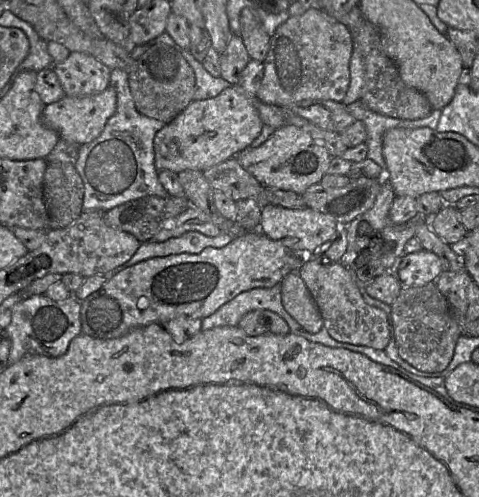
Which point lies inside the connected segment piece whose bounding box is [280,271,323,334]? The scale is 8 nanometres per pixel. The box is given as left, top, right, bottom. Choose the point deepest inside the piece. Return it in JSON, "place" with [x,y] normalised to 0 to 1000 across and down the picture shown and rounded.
{"place":[618,602]}

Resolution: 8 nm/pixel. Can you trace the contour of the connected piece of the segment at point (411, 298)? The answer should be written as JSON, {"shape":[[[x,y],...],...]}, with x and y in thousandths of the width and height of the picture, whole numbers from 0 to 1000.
{"shape":[[[910,569],[837,579],[814,616],[831,714],[887,751],[921,751],[931,744],[965,664],[952,630]]]}

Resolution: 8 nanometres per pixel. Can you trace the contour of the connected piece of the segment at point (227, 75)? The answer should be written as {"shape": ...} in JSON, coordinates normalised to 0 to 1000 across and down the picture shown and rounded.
{"shape":[[[484,70],[470,103],[459,109],[459,155],[478,165],[482,171],[497,169],[503,145],[522,119],[524,117],[509,93],[507,80],[501,70]]]}

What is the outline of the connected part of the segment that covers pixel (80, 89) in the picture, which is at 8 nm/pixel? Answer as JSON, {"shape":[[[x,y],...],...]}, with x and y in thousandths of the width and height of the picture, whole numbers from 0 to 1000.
{"shape":[[[146,105],[142,115],[109,133],[142,195],[182,195],[215,185],[230,173],[232,141],[200,117],[167,105]]]}

